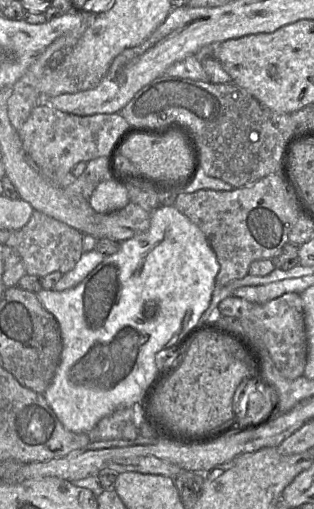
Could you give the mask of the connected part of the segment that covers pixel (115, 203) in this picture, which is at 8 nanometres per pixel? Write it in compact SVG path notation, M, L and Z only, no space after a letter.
M110 179L98 183L88 200L90 207L98 214L118 211L129 202L126 187Z

